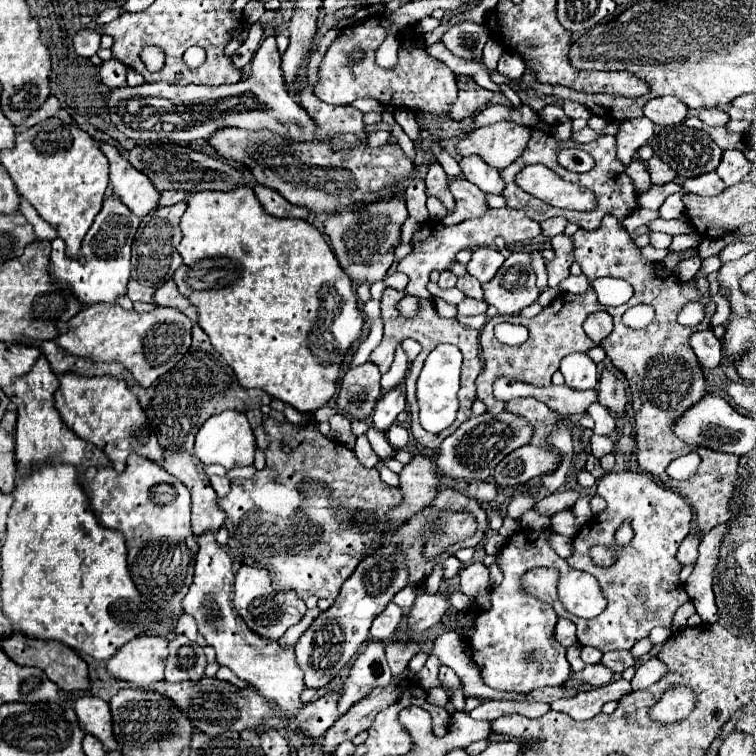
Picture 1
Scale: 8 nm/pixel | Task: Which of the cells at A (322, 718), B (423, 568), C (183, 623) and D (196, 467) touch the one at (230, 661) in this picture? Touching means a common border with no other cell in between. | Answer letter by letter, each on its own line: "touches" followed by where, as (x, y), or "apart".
A: touches (298, 712)
B: touches (228, 553)
C: touches (195, 624)
D: touches (204, 532)

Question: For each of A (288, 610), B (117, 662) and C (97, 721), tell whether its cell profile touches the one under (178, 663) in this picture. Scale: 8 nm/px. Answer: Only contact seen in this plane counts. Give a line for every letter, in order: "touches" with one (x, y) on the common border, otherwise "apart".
A: apart
B: touches (165, 659)
C: apart

